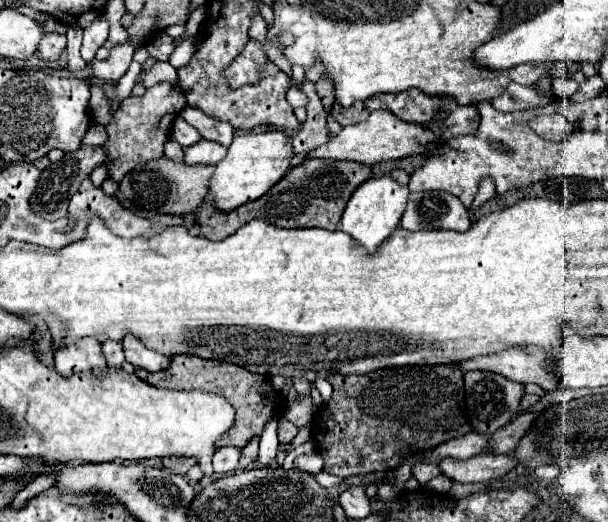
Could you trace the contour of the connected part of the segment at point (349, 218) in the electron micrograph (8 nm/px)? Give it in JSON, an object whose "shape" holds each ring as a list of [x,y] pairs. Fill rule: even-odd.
{"shape":[[[389,175],[373,177],[373,179],[365,181],[349,199],[349,203],[345,207],[345,215],[341,217],[339,229],[349,233],[361,247],[365,247],[365,251],[369,255],[375,255],[379,251],[379,247],[383,245],[383,241],[399,227],[401,215],[405,211],[407,195],[409,195],[409,189],[399,185],[397,181],[393,181]]]}

